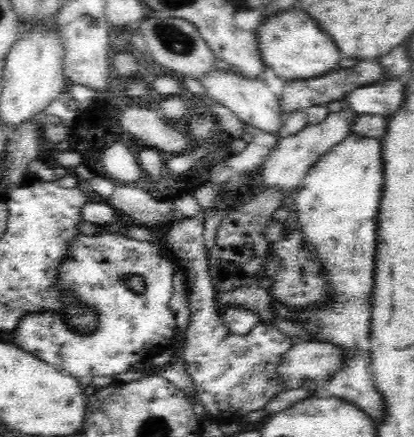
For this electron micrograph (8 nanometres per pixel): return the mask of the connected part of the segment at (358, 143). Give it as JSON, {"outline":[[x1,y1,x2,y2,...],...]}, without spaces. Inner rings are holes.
{"outline":[[351,133,341,143,333,145,331,151,327,151,315,165,309,169,309,173,303,177,297,197,295,197,295,215,297,225,305,239,305,251,313,255,317,261,323,263,325,279,329,281,329,305,327,307,307,307,307,309,291,309,287,313,287,319,297,323,301,329,307,329,315,343,329,343,335,347,341,347,347,355,345,367,339,369,337,375,333,375,329,381,321,383,323,387,317,389,315,397,339,397,347,399,347,403,357,405,365,413,369,413,375,421,383,417,383,401,381,393,377,393,369,363,371,363,371,347,369,347,369,319,371,319,371,287,373,287,373,273,375,273,375,255,377,255,377,221,379,221,379,209,381,209,381,195,385,185,385,165,383,165,383,143,375,137,361,137,357,133]]}

